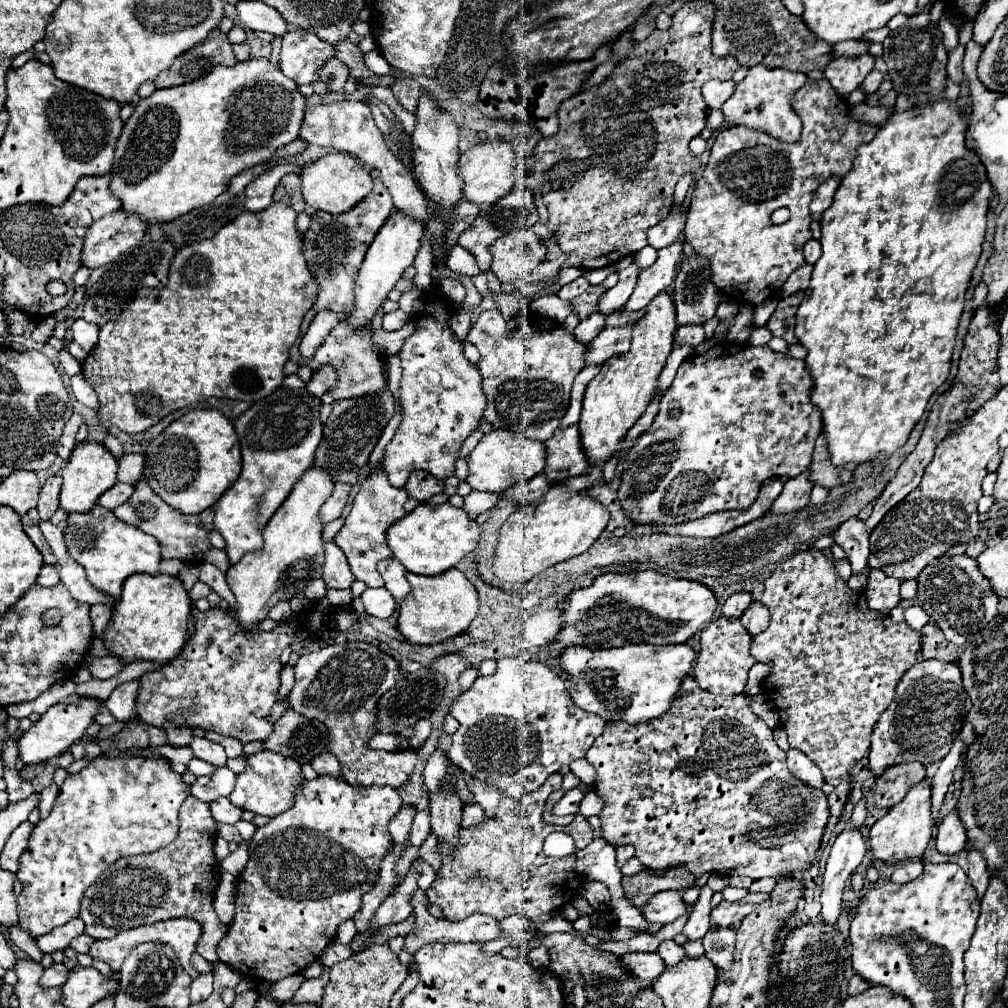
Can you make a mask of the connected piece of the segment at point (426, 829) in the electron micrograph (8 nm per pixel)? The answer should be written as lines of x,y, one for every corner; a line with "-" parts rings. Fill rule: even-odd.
420,811
416,813
414,821
412,821
412,831
410,831
410,843
412,845
422,845
424,839
430,833
430,813
428,811

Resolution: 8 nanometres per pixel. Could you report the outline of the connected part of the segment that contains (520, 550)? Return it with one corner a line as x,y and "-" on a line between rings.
568,487
548,489
538,503
518,507
498,529
492,573
502,581
528,581
540,571
584,553
606,529
608,511
588,495

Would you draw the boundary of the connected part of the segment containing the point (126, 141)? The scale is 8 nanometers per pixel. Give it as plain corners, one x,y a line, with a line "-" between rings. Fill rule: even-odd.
250,57
246,61
236,63
234,67
214,67
214,71
210,71
206,77
202,77
198,81
192,81
192,83
186,83
186,85
180,85
180,87
156,89
150,97
140,99
140,103
136,105
132,117
128,119
128,123
122,129
122,135
120,135
118,145
116,145
116,159
114,159
114,165
112,165
112,171
110,171
112,173
110,191
122,199
122,209
128,215
138,215
142,221
148,221
148,223
168,223
168,221
174,221
176,217
184,215
186,211
192,211
192,209
200,209
204,205
210,205
218,195
222,195
224,191
228,191
230,179
234,175
238,175
244,169
250,169
250,167
254,167
258,163
264,163
280,147
284,147
290,141
298,139
304,113
306,113
306,99
298,91
298,85
292,79
288,79
280,71
278,65
270,63
270,59
264,59
264,57

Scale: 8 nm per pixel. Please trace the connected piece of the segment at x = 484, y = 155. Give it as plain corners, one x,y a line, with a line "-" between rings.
488,141
470,147
460,157
460,175
464,177
464,197
478,205
492,205
504,197
526,173
526,163
522,163
518,151
508,141

